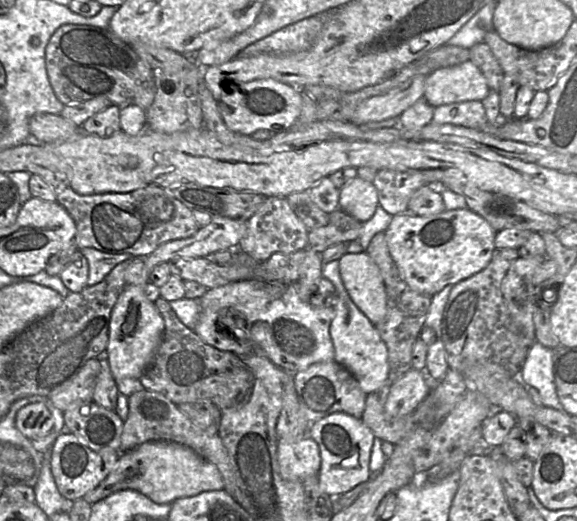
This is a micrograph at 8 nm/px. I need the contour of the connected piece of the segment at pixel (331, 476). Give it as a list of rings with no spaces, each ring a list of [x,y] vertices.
[[[335,412],[309,423],[307,435],[318,445],[321,461],[317,476],[321,490],[327,495],[341,495],[370,480],[373,474],[369,463],[375,435],[361,418]]]

